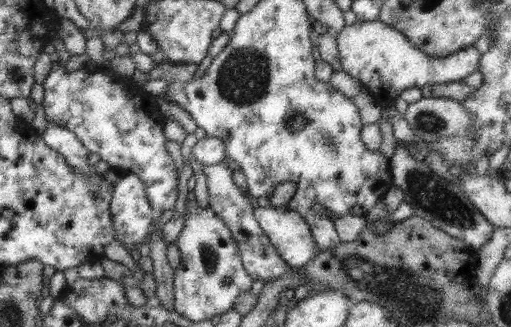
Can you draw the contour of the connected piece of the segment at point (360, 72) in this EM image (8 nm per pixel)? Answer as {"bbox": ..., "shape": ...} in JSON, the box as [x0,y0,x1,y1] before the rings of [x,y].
{"bbox":[336,21,481,103],"shape":[[[358,21],[351,26],[345,25],[336,36],[342,71],[362,82],[380,103],[393,103],[406,88],[464,81],[479,70],[481,54],[475,47],[433,58],[413,46],[404,34],[380,21]]]}

